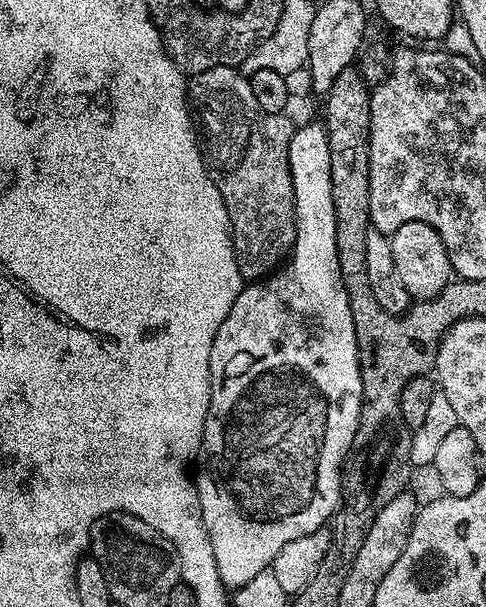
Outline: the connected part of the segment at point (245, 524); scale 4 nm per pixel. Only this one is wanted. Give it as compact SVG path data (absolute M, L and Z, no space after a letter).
M322 122L307 123L304 127L296 126L292 130L287 146L287 164L291 170L295 202L295 243L291 247L289 258L284 262L288 263L270 272L262 281L251 281L244 286L237 301L233 301L233 309L229 309L229 317L221 321L217 337L213 337L213 349L209 357L211 400L203 430L201 458L193 479L193 491L201 501L201 517L205 521L207 536L213 545L213 557L217 557L217 573L221 573L221 581L229 589L245 585L247 581L257 577L257 573L268 570L277 553L281 553L281 549L285 549L289 541L297 541L297 537L305 537L305 533L313 533L332 522L335 512L341 506L343 464L347 462L347 456L355 442L363 404L363 382L359 368L357 333L353 325L353 309L349 309L349 293L345 293L345 285L341 281L341 265L337 261L337 225L333 209L333 185L329 173L329 141L327 128Z

